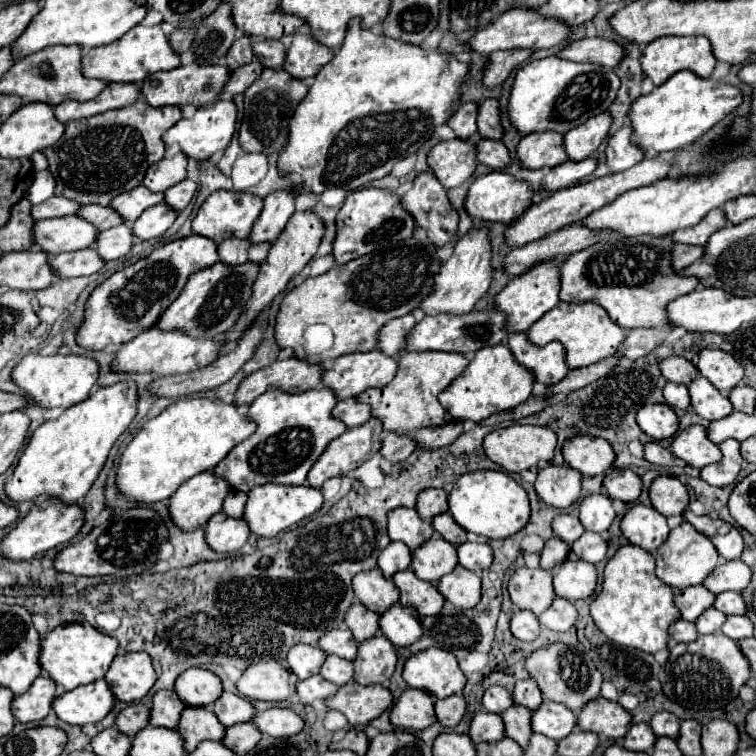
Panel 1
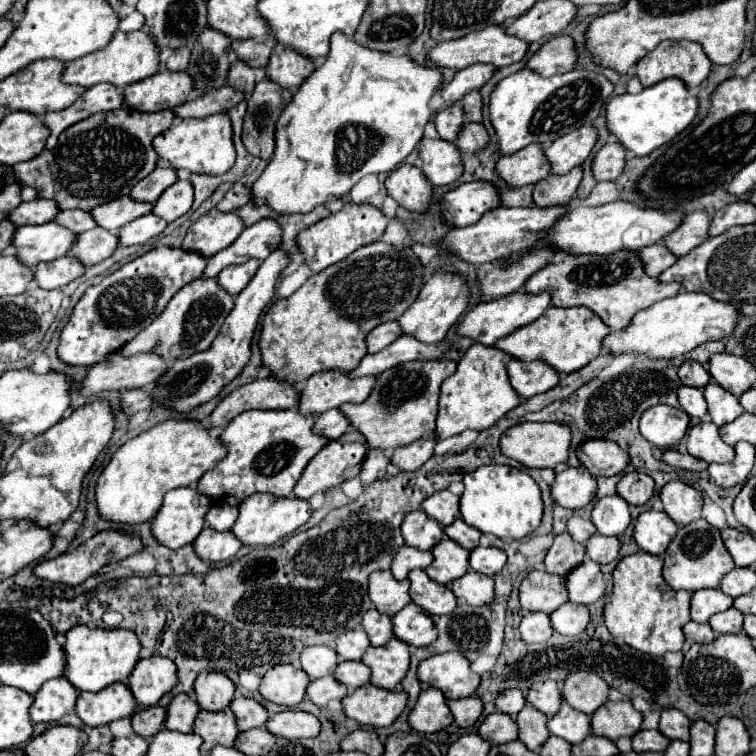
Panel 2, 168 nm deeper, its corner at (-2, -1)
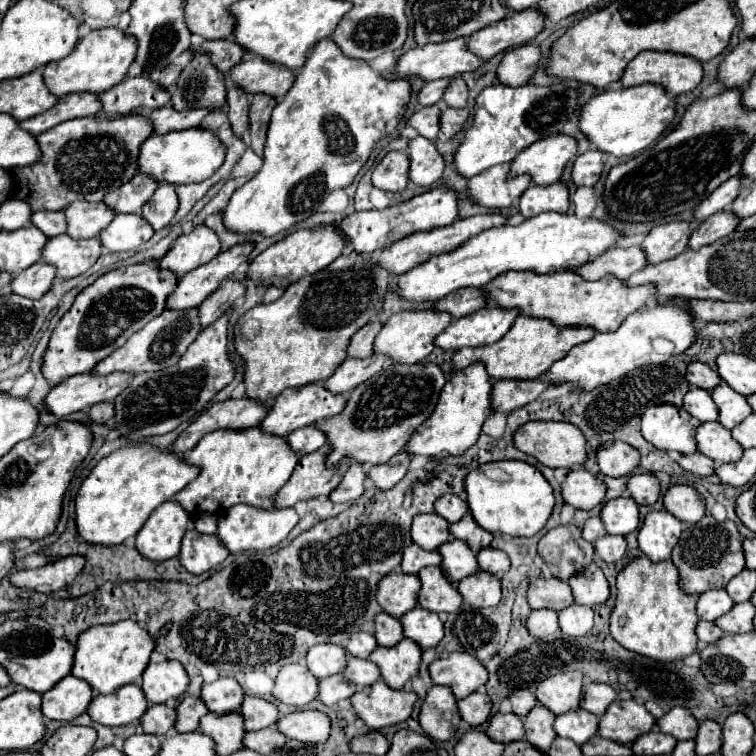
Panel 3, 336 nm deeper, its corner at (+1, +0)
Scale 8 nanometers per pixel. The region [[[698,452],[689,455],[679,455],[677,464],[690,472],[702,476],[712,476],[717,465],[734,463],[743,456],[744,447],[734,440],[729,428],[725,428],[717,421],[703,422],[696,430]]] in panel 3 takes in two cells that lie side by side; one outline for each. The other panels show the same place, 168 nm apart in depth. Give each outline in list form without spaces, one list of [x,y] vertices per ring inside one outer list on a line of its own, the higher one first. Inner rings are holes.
[[[717,421],[703,422],[696,430],[695,438],[700,453],[715,464],[734,463],[743,456],[744,447],[734,440],[729,428]]]
[[[700,451],[689,455],[679,455],[676,461],[684,469],[686,474],[689,475],[690,472],[694,472],[694,474],[702,476],[702,479],[705,479],[707,476],[712,476],[717,467],[714,460],[704,456]]]

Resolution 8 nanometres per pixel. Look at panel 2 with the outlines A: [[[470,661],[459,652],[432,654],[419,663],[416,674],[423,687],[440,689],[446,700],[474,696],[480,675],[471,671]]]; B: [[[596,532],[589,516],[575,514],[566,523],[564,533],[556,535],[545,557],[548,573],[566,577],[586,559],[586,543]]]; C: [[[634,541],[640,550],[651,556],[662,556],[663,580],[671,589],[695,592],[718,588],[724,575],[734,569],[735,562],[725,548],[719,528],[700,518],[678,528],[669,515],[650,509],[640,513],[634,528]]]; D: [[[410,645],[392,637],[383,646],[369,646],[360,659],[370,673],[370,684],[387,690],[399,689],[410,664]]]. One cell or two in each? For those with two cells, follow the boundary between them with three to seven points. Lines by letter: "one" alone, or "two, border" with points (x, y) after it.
A: one
B: two, border (567, 530), (568, 534), (576, 542), (580, 542), (585, 546)
C: two, border (678, 528), (669, 542), (662, 555)
D: one

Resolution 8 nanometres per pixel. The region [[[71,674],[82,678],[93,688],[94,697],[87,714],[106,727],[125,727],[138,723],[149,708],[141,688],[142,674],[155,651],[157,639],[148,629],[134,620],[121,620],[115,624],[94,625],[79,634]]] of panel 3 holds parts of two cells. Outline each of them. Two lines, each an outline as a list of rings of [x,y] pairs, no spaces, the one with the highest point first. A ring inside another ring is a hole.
[[[121,620],[115,624],[94,625],[79,634],[75,660],[71,674],[82,678],[97,695],[112,694],[126,685],[141,685],[142,674],[150,662],[150,654],[155,651],[157,639],[148,629],[134,620]]]
[[[126,685],[112,694],[94,694],[87,714],[106,727],[125,727],[138,723],[144,717],[149,704],[141,685]]]

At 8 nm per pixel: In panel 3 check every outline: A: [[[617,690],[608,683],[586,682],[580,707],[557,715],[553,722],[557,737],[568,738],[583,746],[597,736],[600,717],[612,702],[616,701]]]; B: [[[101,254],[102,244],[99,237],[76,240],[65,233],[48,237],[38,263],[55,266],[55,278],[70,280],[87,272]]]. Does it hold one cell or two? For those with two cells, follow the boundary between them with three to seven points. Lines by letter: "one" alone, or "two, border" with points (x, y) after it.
A: two, border (579, 707), (587, 709), (599, 717)
B: one

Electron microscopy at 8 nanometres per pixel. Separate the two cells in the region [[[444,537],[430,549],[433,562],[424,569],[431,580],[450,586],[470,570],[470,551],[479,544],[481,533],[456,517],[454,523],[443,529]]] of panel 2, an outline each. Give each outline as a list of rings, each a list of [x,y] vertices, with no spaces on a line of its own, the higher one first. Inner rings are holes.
[[[456,517],[454,523],[451,523],[451,525],[446,525],[443,531],[444,536],[456,541],[456,543],[459,543],[460,547],[469,551],[478,546],[479,537],[481,537],[481,533],[478,529],[474,529],[470,525],[467,525],[460,517]]]
[[[446,536],[430,551],[433,554],[433,562],[424,571],[436,583],[450,586],[452,581],[470,570],[470,551]]]

